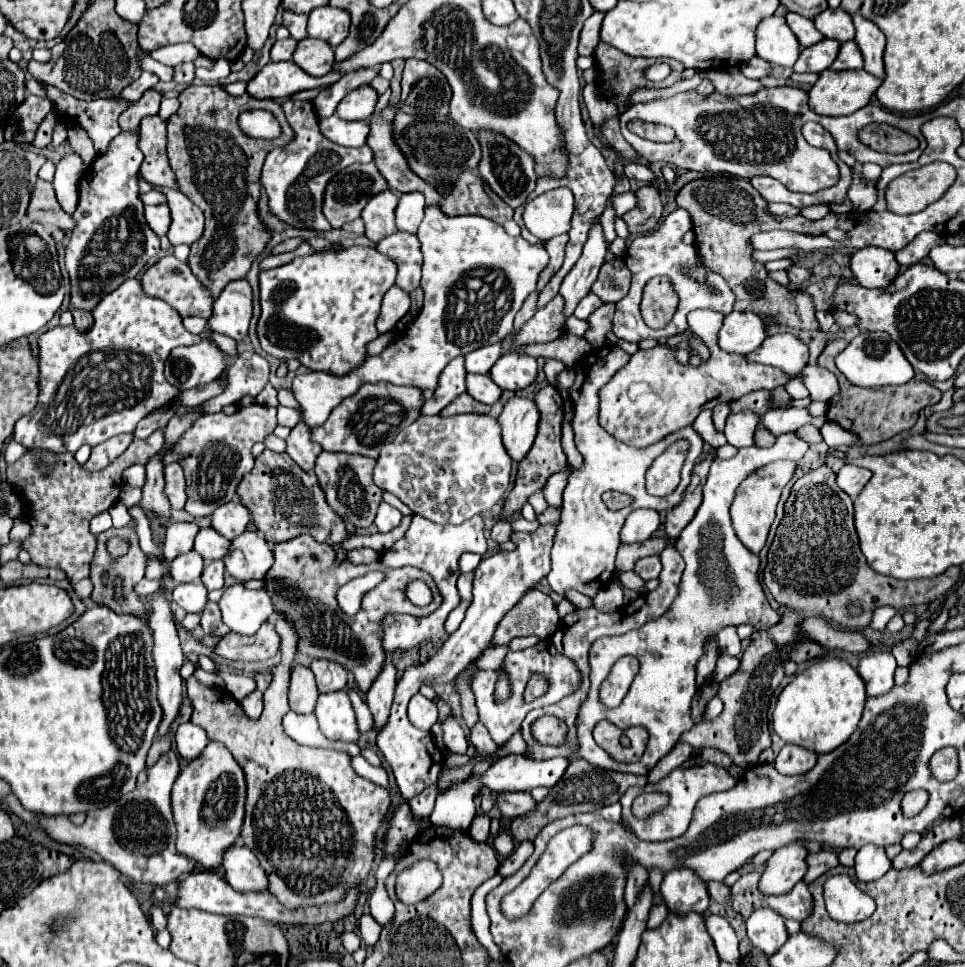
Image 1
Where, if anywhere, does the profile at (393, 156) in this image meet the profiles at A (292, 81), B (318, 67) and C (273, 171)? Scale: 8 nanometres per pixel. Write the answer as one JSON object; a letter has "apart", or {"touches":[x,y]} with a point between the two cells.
{"A":"apart","B":"apart","C":{"touches":[371,150]}}

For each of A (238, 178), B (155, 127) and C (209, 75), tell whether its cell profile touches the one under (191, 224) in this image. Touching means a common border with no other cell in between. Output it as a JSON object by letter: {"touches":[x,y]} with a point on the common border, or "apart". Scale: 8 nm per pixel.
{"A":{"touches":[201,212]},"B":{"touches":[164,186]},"C":"apart"}

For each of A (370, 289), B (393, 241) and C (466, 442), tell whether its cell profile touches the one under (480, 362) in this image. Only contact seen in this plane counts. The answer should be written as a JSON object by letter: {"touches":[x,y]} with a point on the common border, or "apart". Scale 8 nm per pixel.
{"A":"apart","B":"apart","C":"apart"}

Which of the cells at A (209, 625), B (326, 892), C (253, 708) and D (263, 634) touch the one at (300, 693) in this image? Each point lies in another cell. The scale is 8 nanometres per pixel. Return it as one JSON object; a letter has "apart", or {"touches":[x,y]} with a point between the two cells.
{"A":"apart","B":{"touches":[288,685]},"C":"apart","D":"apart"}

